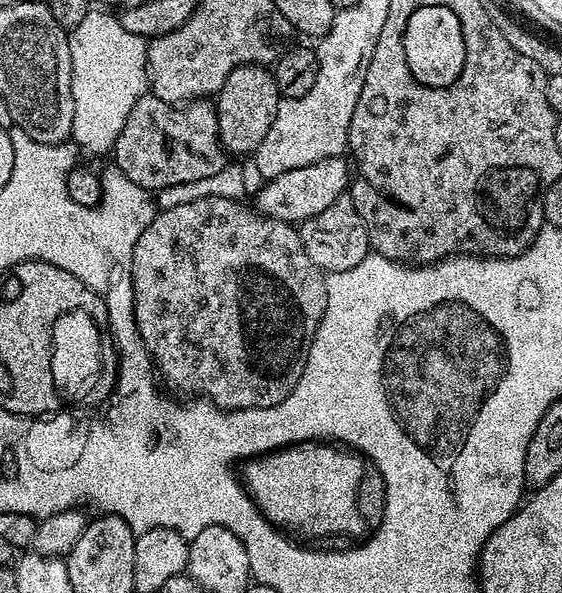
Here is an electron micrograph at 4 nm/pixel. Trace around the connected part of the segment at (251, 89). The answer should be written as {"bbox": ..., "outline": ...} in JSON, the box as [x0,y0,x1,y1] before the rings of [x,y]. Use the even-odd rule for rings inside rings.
{"bbox":[215,63,280,155],"outline":[[[249,63],[233,69],[215,100],[221,145],[226,151],[232,155],[254,153],[275,120],[280,99],[277,81],[268,67]]]}

